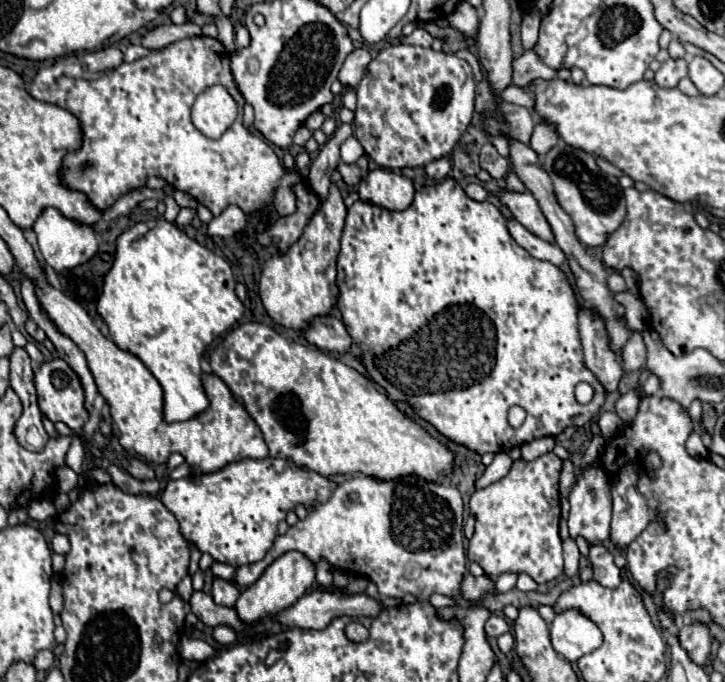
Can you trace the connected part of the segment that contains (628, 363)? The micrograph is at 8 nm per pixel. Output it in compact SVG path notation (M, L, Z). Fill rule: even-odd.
M639 330L639 332L633 332L633 336L629 338L629 342L627 342L625 350L623 350L625 372L635 372L635 370L643 368L645 358L647 358L647 348L643 344L643 334Z

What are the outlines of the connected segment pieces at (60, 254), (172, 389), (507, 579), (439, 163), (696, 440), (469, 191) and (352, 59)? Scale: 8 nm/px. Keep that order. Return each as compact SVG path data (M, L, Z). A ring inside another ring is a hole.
M45 208L41 212L41 216L35 220L33 230L37 234L37 244L39 244L39 252L41 252L43 260L51 268L55 268L57 272L75 268L75 266L87 262L97 252L97 232L95 232L95 228L89 226L89 224L81 224L77 220L65 218L55 208Z
M161 218L153 222L137 222L117 236L113 264L103 276L97 314L109 326L111 340L121 350L135 354L163 386L165 420L179 422L193 418L209 406L207 394L201 386L201 358L211 342L243 316L243 304L235 294L231 266L209 248L177 230L175 224Z
M501 574L495 582L495 592L497 594L503 594L503 592L509 592L517 582L517 574Z
M445 156L445 158L439 158L439 160L433 160L431 164L425 166L425 172L427 176L435 178L435 180L443 180L451 170L451 160Z
M693 434L693 436L687 440L687 452L689 452L691 456L695 456L695 458L707 458L707 454L709 454L697 434Z
M470 183L467 188L465 188L465 194L477 202L483 202L487 200L487 192L485 188L480 183Z
M365 48L353 50L353 52L347 56L347 60L345 60L345 64L343 64L341 72L339 72L339 80L343 82L343 86L347 86L347 88L357 88L357 86L359 86L359 80L361 80L363 76L367 76L367 64L369 64L369 62L371 62L369 50L365 50Z

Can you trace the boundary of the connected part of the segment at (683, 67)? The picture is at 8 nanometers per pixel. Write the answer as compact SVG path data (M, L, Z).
M669 58L655 72L654 81L662 88L673 88L687 75L688 66L684 59Z

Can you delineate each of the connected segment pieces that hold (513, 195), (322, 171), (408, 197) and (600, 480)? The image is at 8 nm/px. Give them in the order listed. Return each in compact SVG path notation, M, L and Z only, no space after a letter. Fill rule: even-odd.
M503 190L501 192L501 200L507 204L507 208L513 212L513 218L517 222L521 222L531 234L539 236L541 240L549 242L549 244L555 244L555 238L553 238L553 232L551 232L551 226L547 222L547 218L543 216L537 200L533 198L531 192L525 192L525 194L517 194L517 192L509 192L509 190Z
M341 124L331 140L319 150L317 158L313 160L307 176L307 188L315 192L321 200L327 198L329 186L331 186L331 174L337 170L341 158L339 158L339 144L345 142L349 136L353 136L353 126L351 124Z
M385 168L371 170L369 176L359 184L361 200L379 204L389 210L405 210L413 202L413 194L415 188L411 178Z
M595 462L587 464L583 468L581 478L573 486L569 502L563 498L561 508L563 508L563 516L567 516L569 504L571 504L569 522L567 522L571 538L583 536L589 544L603 544L609 540L609 530L611 530L611 494L609 494L611 482L609 482L609 474L605 470L593 470L593 468L595 468Z

